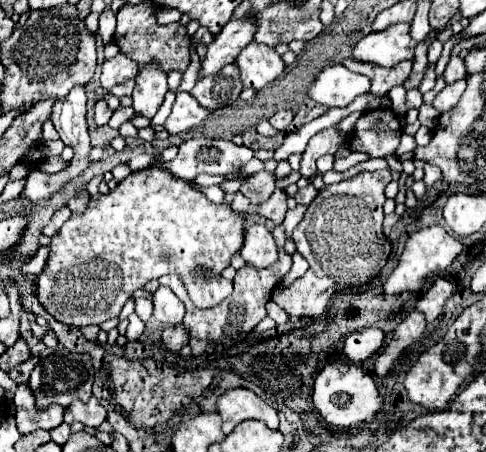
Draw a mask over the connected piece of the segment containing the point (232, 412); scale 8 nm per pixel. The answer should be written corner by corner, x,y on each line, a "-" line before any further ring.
231,388
225,390
217,400
217,412
223,418
223,432
231,432
241,420
263,420
269,428
279,426
279,416
275,408
263,402
255,392
245,388

